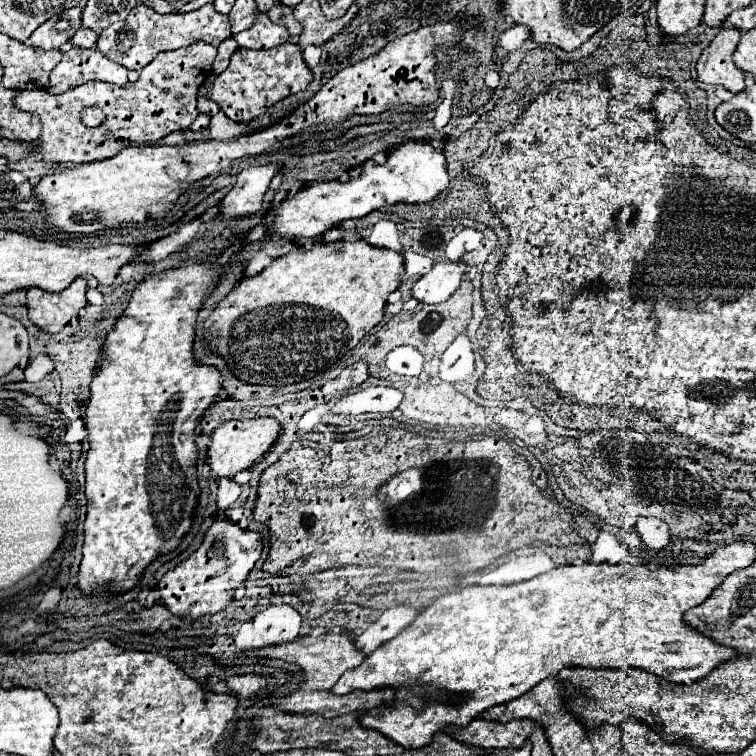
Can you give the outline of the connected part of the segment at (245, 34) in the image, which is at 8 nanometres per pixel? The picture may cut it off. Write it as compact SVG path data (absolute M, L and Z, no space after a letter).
M256 15L254 27L242 31L234 37L240 47L246 49L272 49L290 39L290 33L284 25L274 25L266 15Z

